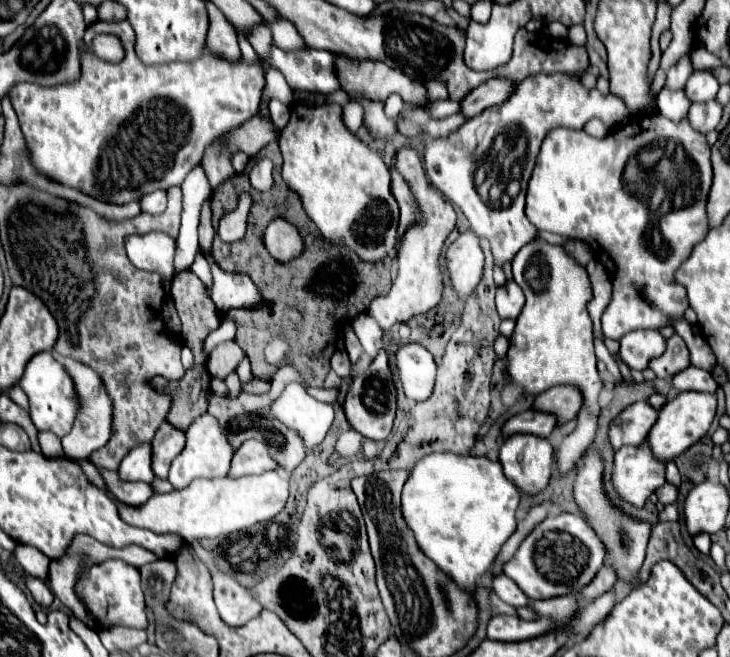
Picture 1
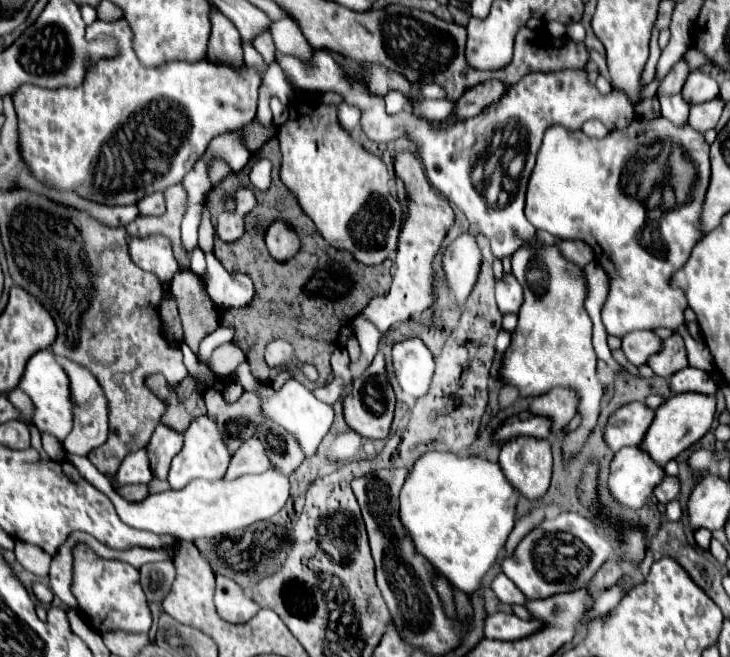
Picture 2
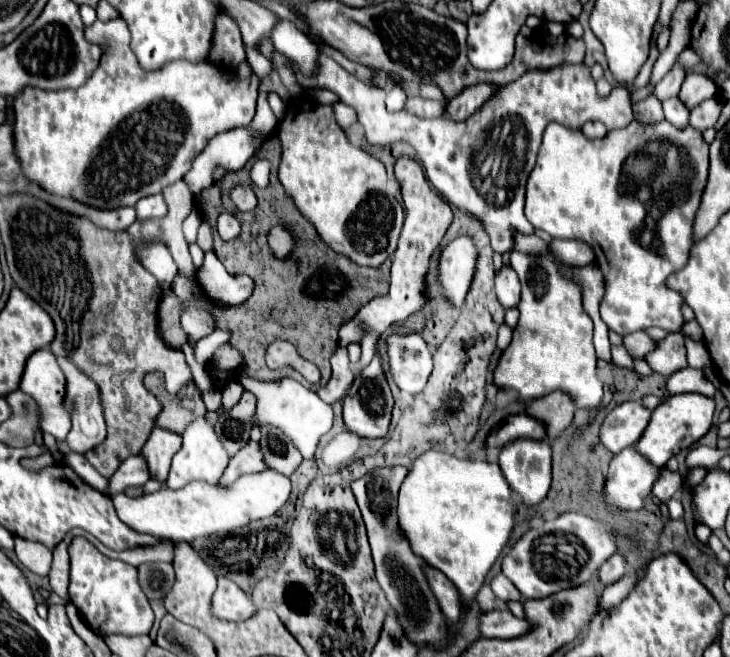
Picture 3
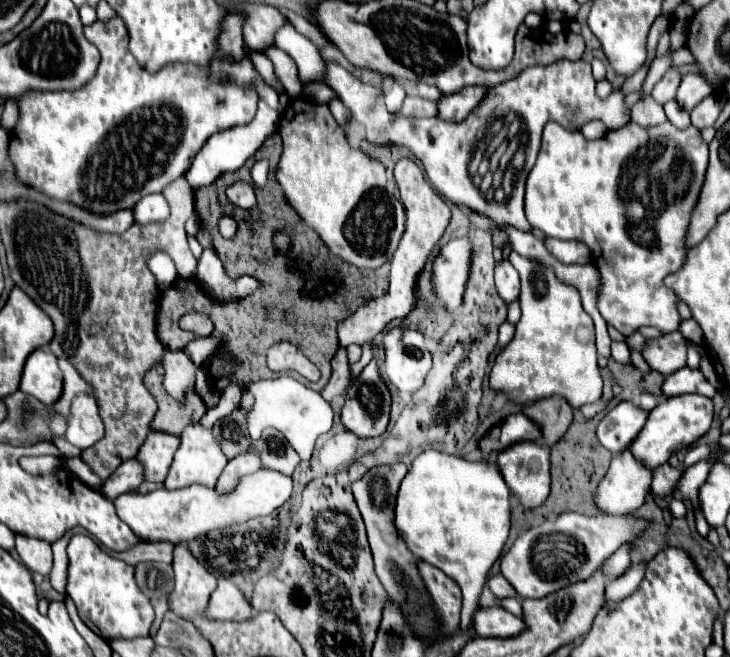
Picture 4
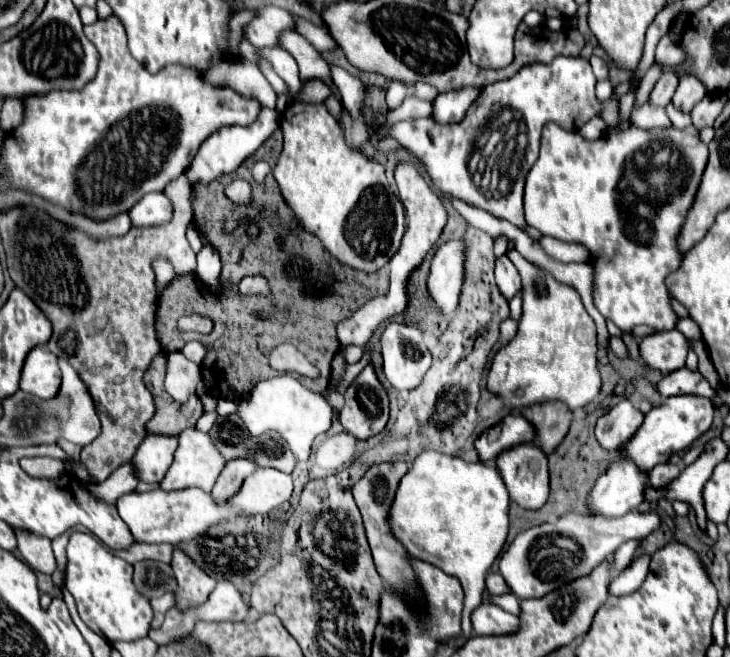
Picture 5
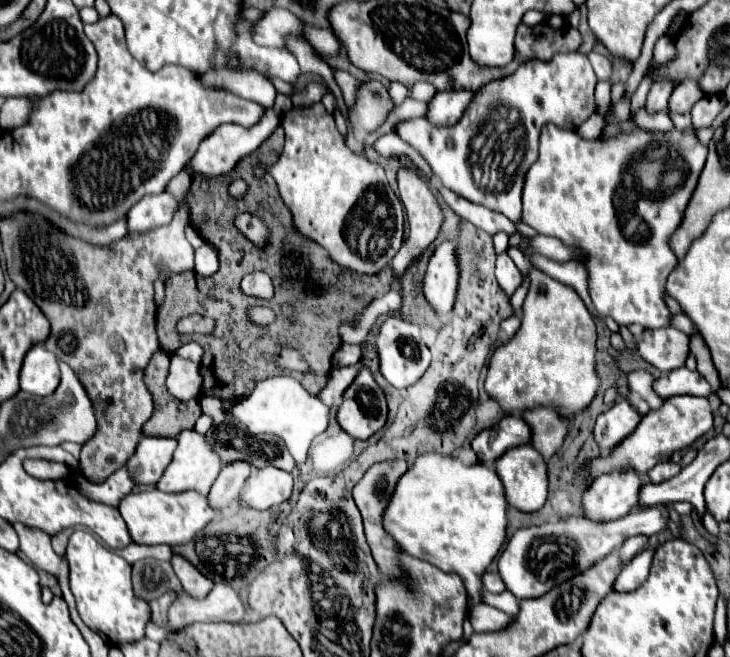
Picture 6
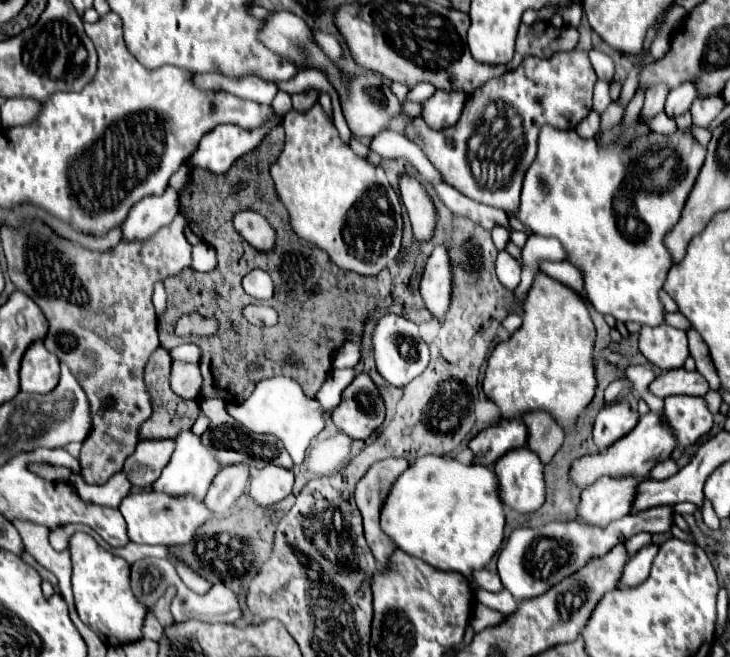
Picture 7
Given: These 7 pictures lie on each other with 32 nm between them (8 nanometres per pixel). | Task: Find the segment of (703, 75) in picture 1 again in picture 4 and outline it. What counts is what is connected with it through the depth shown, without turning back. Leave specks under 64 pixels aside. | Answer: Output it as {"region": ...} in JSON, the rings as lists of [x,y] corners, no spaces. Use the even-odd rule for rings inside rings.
{"region":[[[686,74],[686,76],[682,76],[680,88],[676,92],[676,102],[686,112],[690,112],[708,94],[712,94],[712,88],[710,88],[710,84],[702,76],[698,76],[698,74]]]}

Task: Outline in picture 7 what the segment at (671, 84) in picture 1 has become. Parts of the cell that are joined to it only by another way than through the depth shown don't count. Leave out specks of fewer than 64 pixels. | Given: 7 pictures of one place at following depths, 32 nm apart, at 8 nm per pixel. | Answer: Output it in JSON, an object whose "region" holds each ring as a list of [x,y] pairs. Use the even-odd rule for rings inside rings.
{"region":[[[656,84],[656,86],[648,88],[648,92],[644,96],[644,106],[640,110],[640,120],[650,120],[658,112],[662,112],[666,96],[668,96],[668,88],[664,84]]]}

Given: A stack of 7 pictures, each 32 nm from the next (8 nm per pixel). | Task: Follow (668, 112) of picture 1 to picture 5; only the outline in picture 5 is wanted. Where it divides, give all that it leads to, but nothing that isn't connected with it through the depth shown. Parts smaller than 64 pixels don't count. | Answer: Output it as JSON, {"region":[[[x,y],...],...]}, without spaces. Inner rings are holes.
{"region":[[[668,104],[668,108],[666,108],[666,114],[668,114],[668,118],[672,120],[672,124],[674,124],[674,128],[678,128],[678,130],[682,130],[682,128],[688,128],[692,122],[690,122],[690,114],[684,114],[684,112],[678,112],[672,104]]]}

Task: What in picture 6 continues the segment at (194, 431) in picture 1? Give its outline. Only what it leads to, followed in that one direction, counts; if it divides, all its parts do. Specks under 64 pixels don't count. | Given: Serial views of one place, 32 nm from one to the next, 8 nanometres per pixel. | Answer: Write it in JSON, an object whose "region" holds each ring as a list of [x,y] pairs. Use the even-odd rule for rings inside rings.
{"region":[[[184,430],[178,434],[178,446],[176,446],[176,452],[174,452],[174,458],[172,462],[168,464],[168,468],[164,470],[162,478],[158,480],[156,488],[162,490],[162,492],[188,492],[188,490],[194,490],[194,492],[200,492],[202,496],[208,494],[212,482],[216,480],[218,472],[222,470],[222,462],[220,458],[216,456],[216,452],[206,444],[206,438],[202,434],[196,434],[194,430]]]}

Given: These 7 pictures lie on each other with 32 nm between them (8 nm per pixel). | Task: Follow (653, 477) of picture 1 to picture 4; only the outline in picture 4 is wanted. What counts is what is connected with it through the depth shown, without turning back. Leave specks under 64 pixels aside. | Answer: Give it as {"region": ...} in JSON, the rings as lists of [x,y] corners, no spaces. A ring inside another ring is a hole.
{"region":[[[624,450],[622,454],[612,458],[610,470],[606,472],[606,476],[600,480],[596,494],[594,494],[594,502],[596,506],[610,516],[624,516],[628,512],[638,510],[644,504],[644,498],[650,494],[650,482],[652,482],[652,470],[648,470],[646,466],[642,466],[632,454],[630,450]]]}

